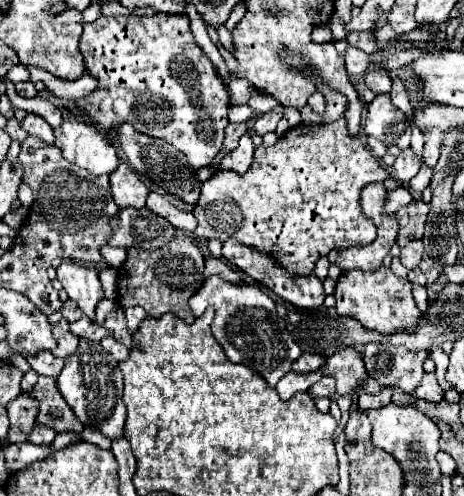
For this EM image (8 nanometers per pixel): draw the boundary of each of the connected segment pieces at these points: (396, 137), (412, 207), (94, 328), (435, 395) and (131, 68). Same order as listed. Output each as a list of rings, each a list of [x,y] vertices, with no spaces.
[[[377,94],[375,100],[367,106],[365,134],[379,138],[385,146],[399,146],[401,150],[409,148],[411,124],[405,114],[391,104],[389,94]]]
[[[413,200],[409,202],[405,208],[401,208],[395,218],[399,224],[399,234],[397,234],[397,244],[403,248],[409,240],[421,238],[423,236],[423,228],[425,228],[425,220],[429,214],[429,204],[421,202],[421,200]]]
[[[79,318],[77,322],[71,324],[71,332],[77,336],[77,338],[85,338],[85,340],[93,340],[93,344],[99,344],[105,336],[107,336],[107,330],[95,322],[91,322],[89,318]]]
[[[427,372],[421,380],[421,384],[415,390],[415,398],[425,398],[429,402],[439,402],[443,400],[443,388],[437,382],[435,372]]]
[[[155,14],[155,16],[99,16],[95,22],[85,24],[79,50],[85,60],[85,70],[99,78],[99,90],[77,106],[85,110],[95,122],[111,128],[121,122],[133,124],[137,132],[161,138],[183,152],[193,168],[209,166],[219,154],[223,130],[229,124],[227,106],[229,94],[221,78],[217,78],[209,58],[197,46],[187,14]]]

